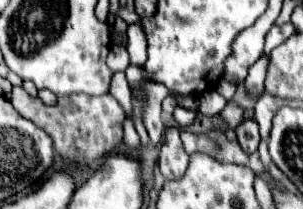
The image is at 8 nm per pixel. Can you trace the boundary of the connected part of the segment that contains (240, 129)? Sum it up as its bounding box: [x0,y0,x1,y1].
[235,118,259,152]

